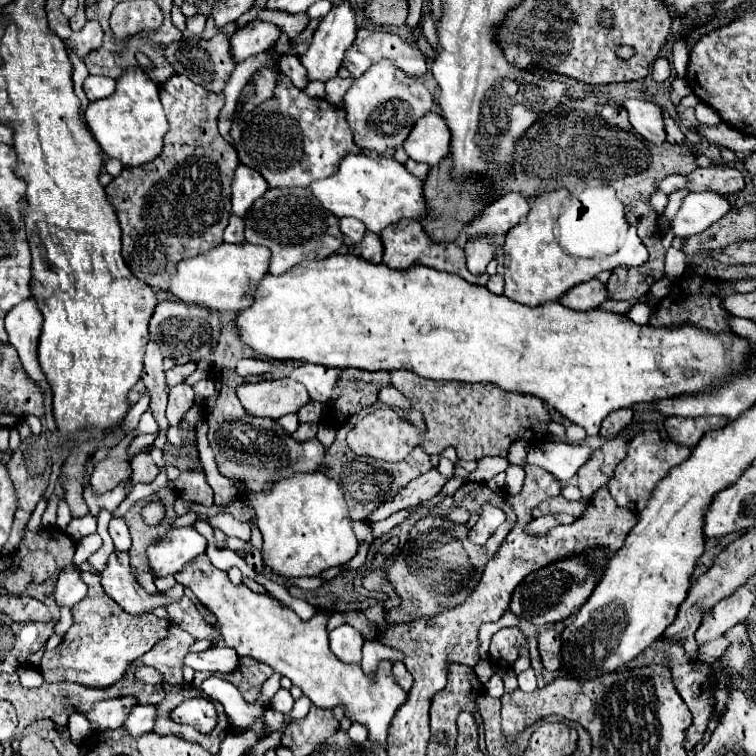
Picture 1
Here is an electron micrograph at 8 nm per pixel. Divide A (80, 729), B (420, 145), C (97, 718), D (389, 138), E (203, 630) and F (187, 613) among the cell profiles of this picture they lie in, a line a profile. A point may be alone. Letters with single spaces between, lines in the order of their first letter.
A
B
C
D
E F

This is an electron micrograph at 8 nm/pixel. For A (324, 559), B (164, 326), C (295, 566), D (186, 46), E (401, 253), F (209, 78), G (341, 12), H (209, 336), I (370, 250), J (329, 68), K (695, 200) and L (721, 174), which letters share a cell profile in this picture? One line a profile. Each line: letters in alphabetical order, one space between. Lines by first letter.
A C
B H
D F
E
G J
I
K
L

